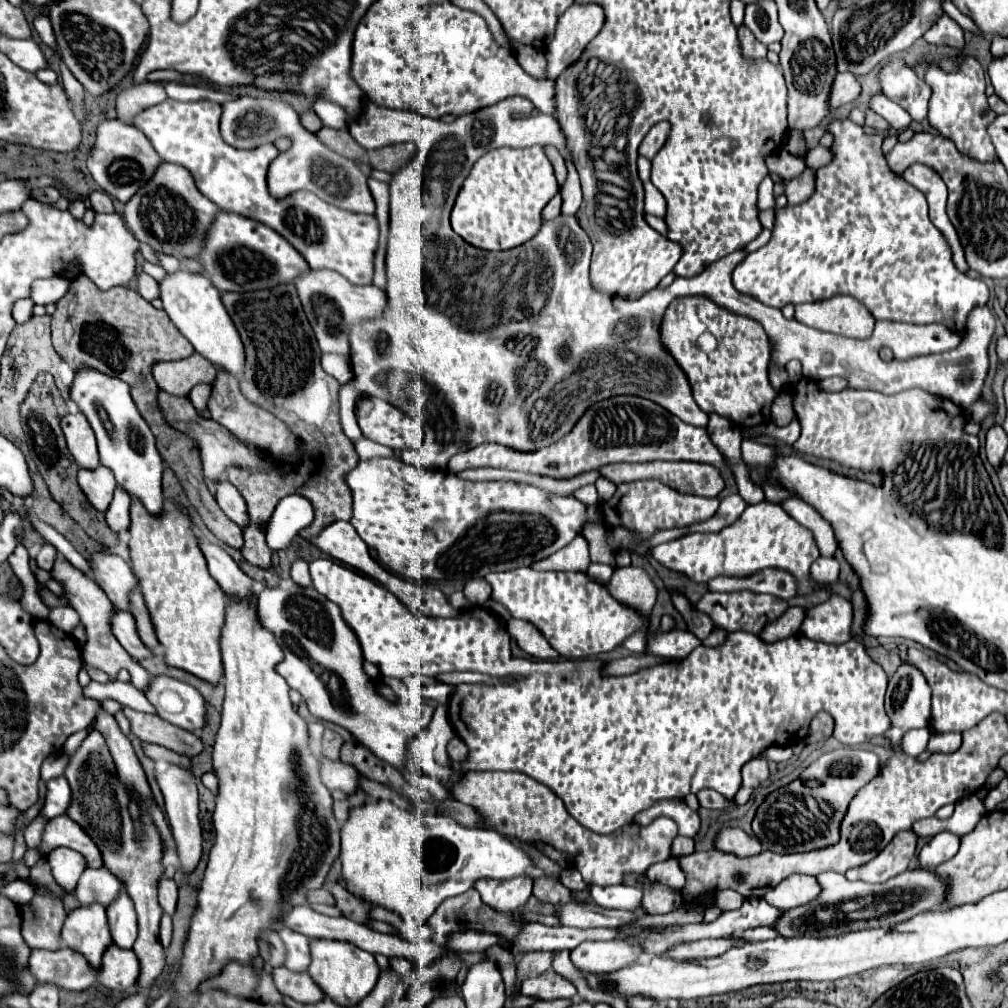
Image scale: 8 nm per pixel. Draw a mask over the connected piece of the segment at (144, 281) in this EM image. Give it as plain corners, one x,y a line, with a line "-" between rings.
140,273
140,275
138,275
138,293
140,293
144,299
148,299
148,301
158,299
158,297
160,297
160,285
158,285
158,281
152,279
150,275

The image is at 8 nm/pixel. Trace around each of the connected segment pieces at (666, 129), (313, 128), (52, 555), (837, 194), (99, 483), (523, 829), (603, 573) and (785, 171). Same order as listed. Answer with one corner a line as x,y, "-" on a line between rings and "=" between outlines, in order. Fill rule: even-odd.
660,121
658,125
654,125
650,129
650,133
644,137
644,141
640,143
640,155
646,159
652,159
666,143
670,133
670,123
668,121
=
305,113
301,117
301,124
311,133
316,133
316,131
320,130
324,126
322,121
318,119
314,113
=
44,543
42,549
40,549
40,553
35,558
38,561
38,567
40,569
46,569
46,571
52,571
54,561
56,561
56,555
58,555
56,547
52,547
50,543
=
844,119
844,121
834,121
828,125
828,131
834,135
834,145
832,145
832,151
834,151
834,159
820,167
816,171
816,191
814,195
800,203
800,205
788,205
786,209
776,209
776,221
774,228
772,229
772,236
770,241
761,247
757,251
749,253
742,263
736,265
734,273
732,273
732,281
734,281
734,287
740,291
740,293
748,293
748,295
754,295
756,299
760,299
762,303
766,305
772,305
772,307
784,307
786,303
792,303
792,305
798,305
800,298
810,298
810,303
814,301
826,301
826,299
832,299
836,295
850,295
854,299
858,299
872,315
874,319
888,319
888,321
906,321
906,323
940,323
944,327
948,327
950,331
954,331
956,335
964,337
966,335
966,323
968,323
968,315
976,309
976,307
982,307
988,303
988,297
990,297
990,291
986,287
984,281
980,279
972,279
964,273
960,273
954,263
952,263
952,251
950,251
950,245
946,243
944,235
940,235
940,231
932,225
932,221
928,219
928,205
926,205
926,199
920,191
916,191
916,187
912,187
910,183
906,183
902,177
894,175
880,151
880,145
882,145
882,135
866,135
864,129
856,123
852,123
850,119
=
100,465
96,469
80,469
78,471
78,483
96,511
108,509
108,505
112,501
114,487
116,487
114,475
108,467
=
494,771
494,773
466,773
462,783
456,785
452,789
454,797
466,805
476,807
484,817
486,817
486,825
490,829
496,829
502,835
512,835
518,837
526,843
532,841
544,841
548,845
552,845
554,849
572,855
574,861
574,869
580,871
584,883
592,883
592,885
622,885
624,877
628,873
636,873
636,875
646,875
646,869
650,865
654,865
656,861
666,861
672,857
672,841
678,835
678,827
672,819
668,817
658,817
654,819
648,827
636,825
636,823
628,823
624,825
620,831
612,833
612,835
598,835
588,831
586,827
582,827
580,823
576,823
576,819
572,819
572,815
568,815
564,803
560,803
560,799
556,797
556,793
552,793
548,787
544,787
542,783
536,783
534,779
528,779
526,775
520,773
502,773
502,771
=
590,563
586,573
592,575
592,579
600,579
600,583
608,583
608,579
612,577
610,565
600,565
600,563
=
784,149
772,153
772,157
768,159
768,171
780,175
784,181
790,181
790,179
798,177
804,169
806,169
806,163
798,157
794,157
794,155
790,155

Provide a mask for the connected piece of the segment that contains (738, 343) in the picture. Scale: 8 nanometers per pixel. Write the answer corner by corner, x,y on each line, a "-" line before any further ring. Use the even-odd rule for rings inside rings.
704,295
676,297
664,311
660,323
660,343
674,357
678,367
688,377
694,401
706,413
718,413
732,423
745,427
767,421
772,401
778,395
768,381
770,341
764,327
750,319
736,315
-
712,333
718,341
716,351
704,353
698,347
698,337
-
730,373
730,387
728,387

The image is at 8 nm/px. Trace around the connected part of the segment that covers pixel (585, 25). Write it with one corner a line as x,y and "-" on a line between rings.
572,3
560,17
556,35
548,45
548,79
556,79
570,67
600,33
604,25
604,9
598,3

